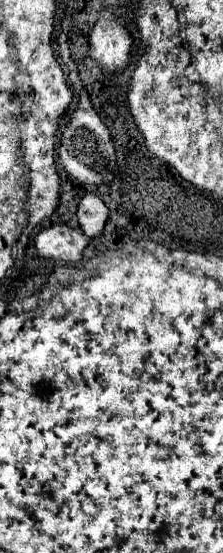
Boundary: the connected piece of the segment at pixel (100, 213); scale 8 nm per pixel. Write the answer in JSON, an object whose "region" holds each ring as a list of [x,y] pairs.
{"region":[[[87,192],[77,206],[77,218],[87,236],[99,236],[107,220],[107,208],[99,196]]]}

